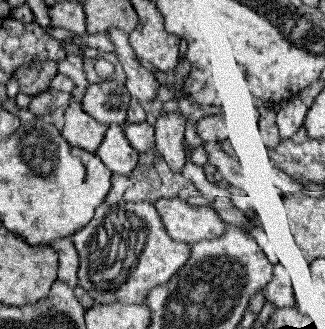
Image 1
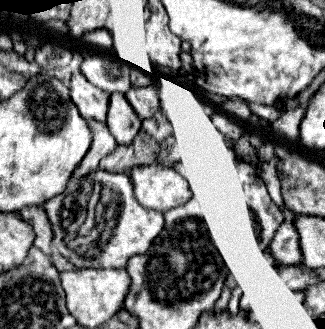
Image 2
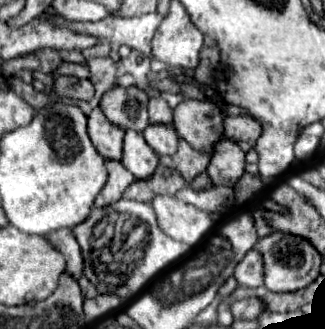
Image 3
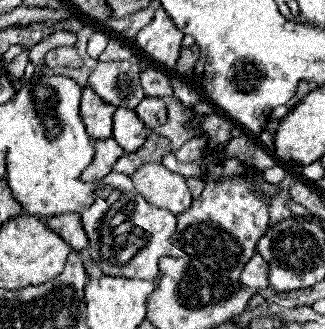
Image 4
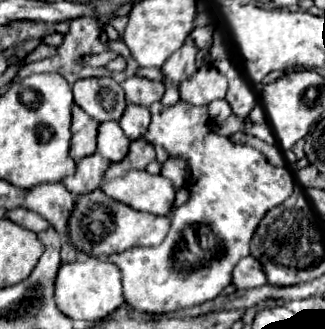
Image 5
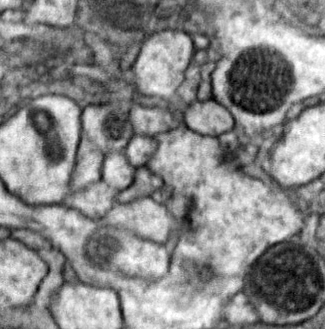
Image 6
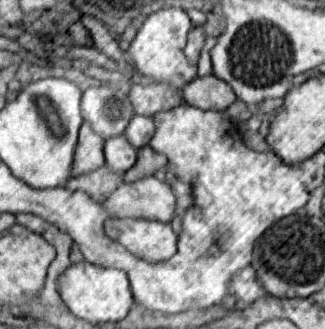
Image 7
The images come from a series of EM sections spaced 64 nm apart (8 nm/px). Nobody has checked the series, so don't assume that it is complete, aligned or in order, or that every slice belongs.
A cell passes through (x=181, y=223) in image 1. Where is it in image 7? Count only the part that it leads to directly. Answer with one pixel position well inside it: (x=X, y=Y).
(x=149, y=200)

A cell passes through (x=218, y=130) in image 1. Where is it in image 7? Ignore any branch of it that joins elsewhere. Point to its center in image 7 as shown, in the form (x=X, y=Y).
(x=209, y=92)

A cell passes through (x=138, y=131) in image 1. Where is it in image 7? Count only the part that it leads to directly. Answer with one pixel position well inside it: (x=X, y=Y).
(x=140, y=131)

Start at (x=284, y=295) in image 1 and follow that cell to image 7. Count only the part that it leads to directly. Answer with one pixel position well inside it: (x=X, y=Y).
(x=244, y=286)

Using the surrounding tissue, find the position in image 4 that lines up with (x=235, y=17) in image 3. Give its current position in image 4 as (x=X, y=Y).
(x=214, y=14)

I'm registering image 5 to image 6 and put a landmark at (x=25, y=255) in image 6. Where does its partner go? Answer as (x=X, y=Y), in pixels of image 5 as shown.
(x=19, y=235)

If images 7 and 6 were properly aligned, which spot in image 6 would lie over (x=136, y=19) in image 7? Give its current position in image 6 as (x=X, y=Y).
(x=139, y=39)

